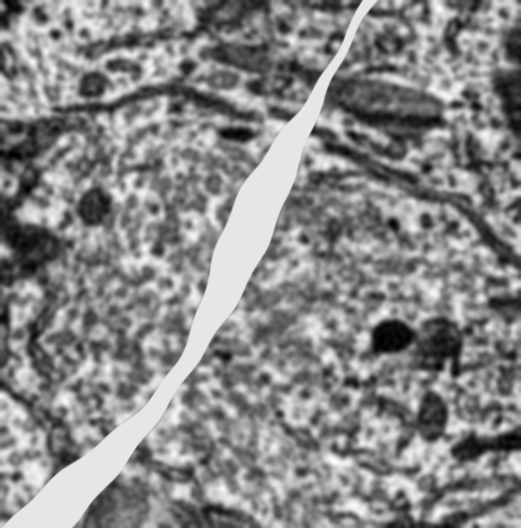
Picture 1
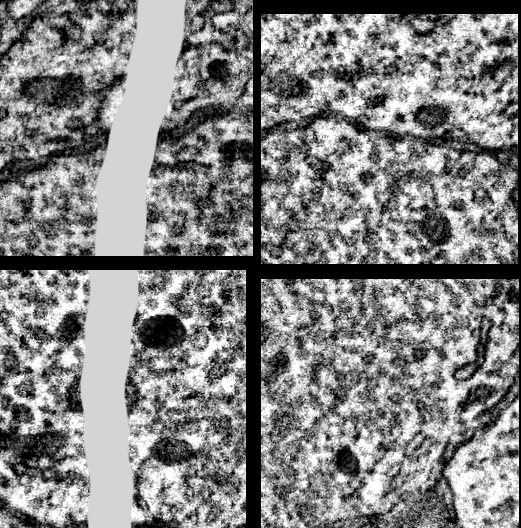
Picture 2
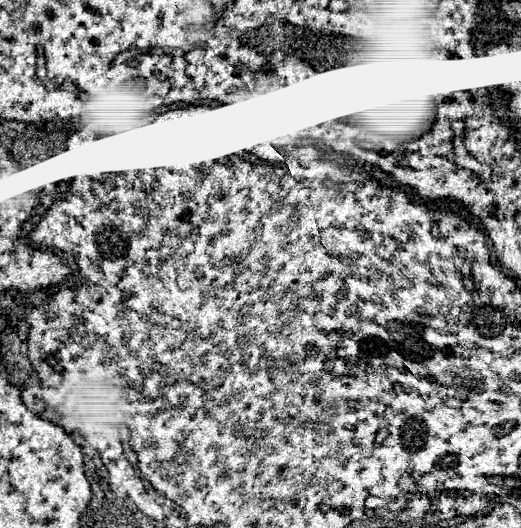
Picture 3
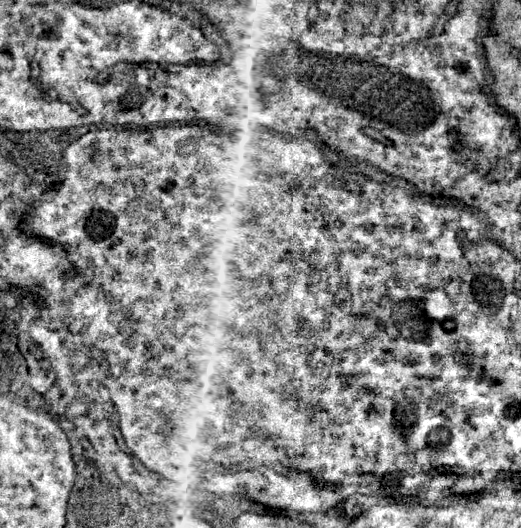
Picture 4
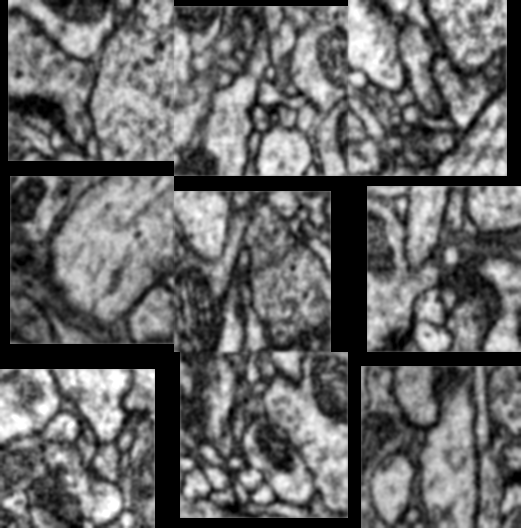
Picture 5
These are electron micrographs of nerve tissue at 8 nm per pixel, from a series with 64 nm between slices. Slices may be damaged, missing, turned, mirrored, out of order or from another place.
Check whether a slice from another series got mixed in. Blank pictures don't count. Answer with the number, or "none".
5

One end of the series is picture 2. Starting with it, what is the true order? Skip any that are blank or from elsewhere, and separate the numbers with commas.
2, 1, 3, 4

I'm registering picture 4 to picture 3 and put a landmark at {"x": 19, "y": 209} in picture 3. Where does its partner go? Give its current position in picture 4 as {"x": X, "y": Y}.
{"x": 9, "y": 200}

